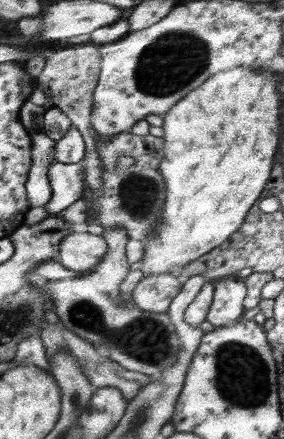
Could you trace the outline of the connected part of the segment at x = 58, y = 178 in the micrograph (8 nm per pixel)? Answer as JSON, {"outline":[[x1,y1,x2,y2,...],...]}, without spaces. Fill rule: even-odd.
{"outline":[[56,160,48,168,48,177,52,195,50,202,44,207,48,216,58,216,73,202,81,199,85,179,84,166,81,163,63,164]]}

